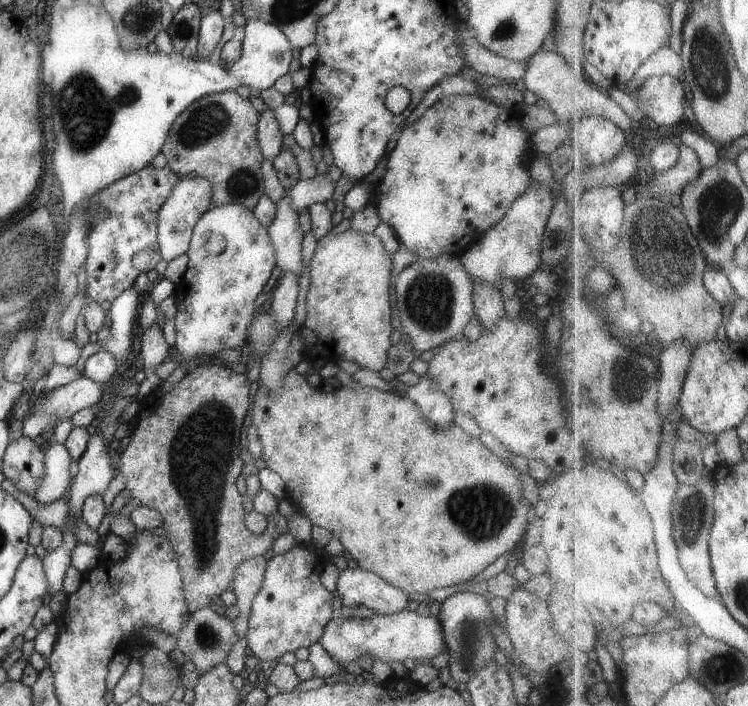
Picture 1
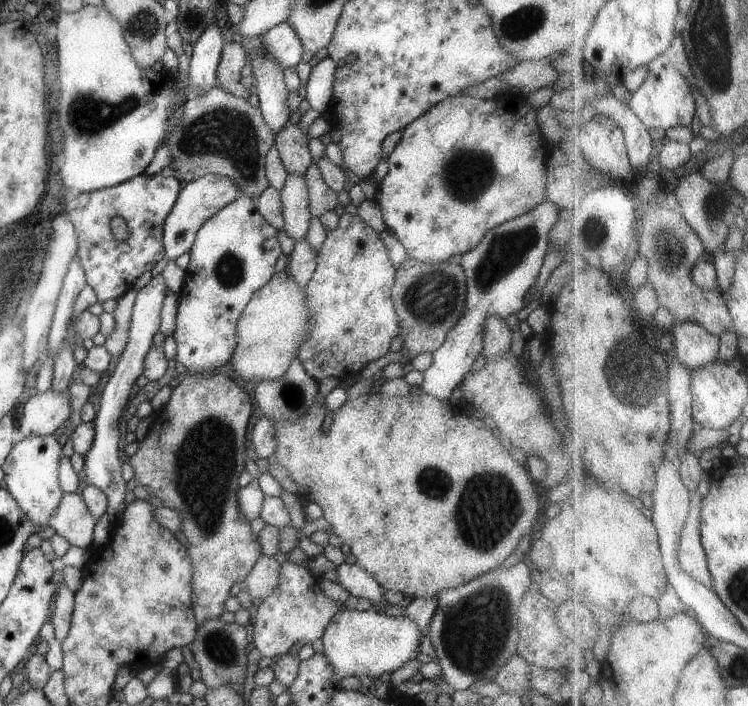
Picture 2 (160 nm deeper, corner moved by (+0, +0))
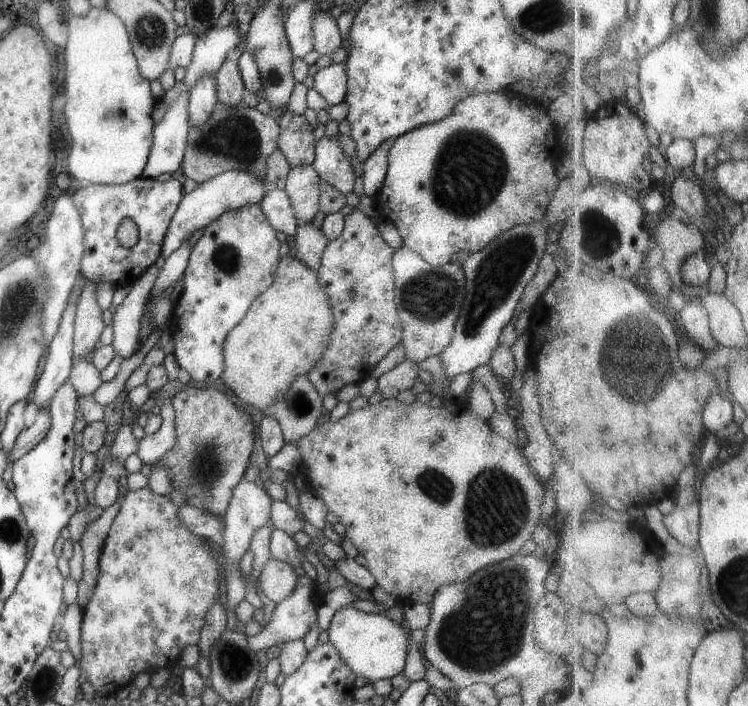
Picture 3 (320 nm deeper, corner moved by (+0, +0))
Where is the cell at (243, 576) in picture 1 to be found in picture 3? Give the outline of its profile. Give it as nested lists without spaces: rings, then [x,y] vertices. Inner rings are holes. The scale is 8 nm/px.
[[[269,558],[261,567],[255,587],[264,601],[278,603],[292,593],[297,579],[292,566]]]

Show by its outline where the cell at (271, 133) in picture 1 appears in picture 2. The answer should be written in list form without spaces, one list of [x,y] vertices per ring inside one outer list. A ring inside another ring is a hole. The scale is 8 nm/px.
[[[251,37],[250,43],[247,58],[252,66],[258,107],[266,126],[275,134],[288,122],[291,113],[286,103],[288,90],[282,79],[283,68],[271,57],[266,57],[265,51],[260,51],[257,37]]]

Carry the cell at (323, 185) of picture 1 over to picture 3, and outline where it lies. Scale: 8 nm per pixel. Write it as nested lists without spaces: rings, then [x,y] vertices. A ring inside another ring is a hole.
[[[323,135],[316,141],[312,165],[321,181],[345,195],[352,192],[354,176],[350,158],[341,151],[337,135]]]

